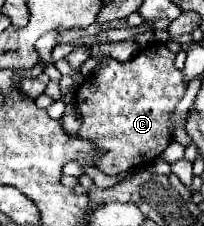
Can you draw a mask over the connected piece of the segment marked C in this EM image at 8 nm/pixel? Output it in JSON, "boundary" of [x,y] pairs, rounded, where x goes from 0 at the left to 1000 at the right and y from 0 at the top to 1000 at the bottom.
{"boundary":[[[735,195],[627,274],[578,274],[578,265],[510,274],[480,301],[480,319],[431,336],[373,398],[373,469],[402,513],[402,566],[382,602],[402,619],[441,619],[471,655],[490,655],[480,752],[500,752],[510,770],[569,779],[588,761],[647,752],[696,726],[721,739],[735,708],[775,699],[833,637],[843,593],[824,566],[824,522],[833,522],[824,504],[853,487],[863,451],[912,407],[902,327],[853,292],[853,248],[863,239],[833,230],[804,195]]]}

